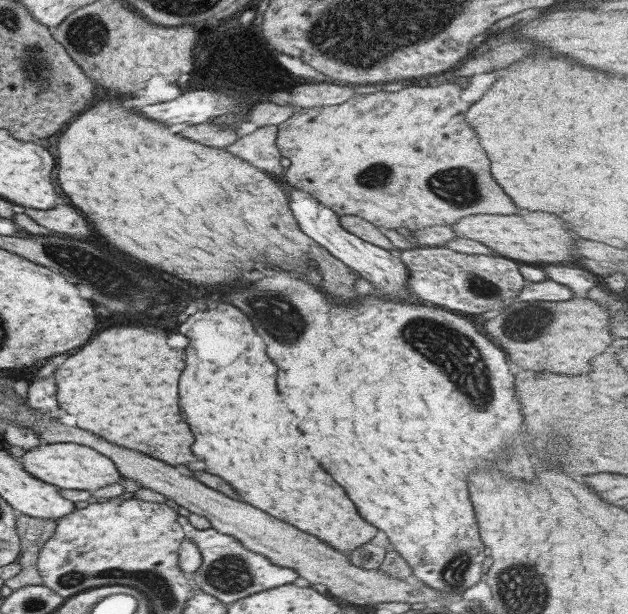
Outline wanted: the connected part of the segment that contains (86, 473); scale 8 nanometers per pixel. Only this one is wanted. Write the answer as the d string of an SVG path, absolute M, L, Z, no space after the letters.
M42 442L41 445L25 451L25 455L18 460L29 475L61 489L93 492L102 487L117 484L123 479L109 457L104 457L90 447L75 443L46 444Z

